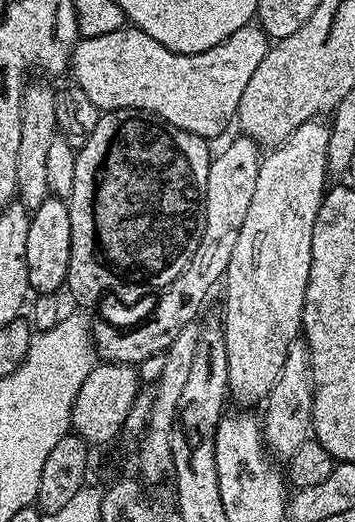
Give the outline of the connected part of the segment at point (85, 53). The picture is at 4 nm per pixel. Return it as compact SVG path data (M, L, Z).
M254 24L232 32L228 40L199 54L177 54L164 48L164 44L152 40L152 36L143 30L123 28L107 32L104 36L79 37L70 57L69 69L72 74L74 70L73 81L88 95L88 100L98 106L99 111L144 110L184 132L213 140L220 137L237 119L240 96L244 96L244 88L248 80L252 80L252 72L260 68L260 60L264 60L267 49L266 33Z

